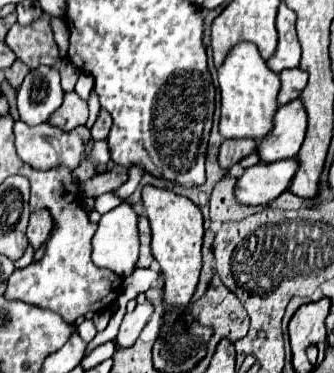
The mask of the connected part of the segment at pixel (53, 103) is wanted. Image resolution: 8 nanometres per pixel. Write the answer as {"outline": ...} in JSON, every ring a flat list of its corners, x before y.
{"outline":[[39,66,37,70,31,70,17,92,19,120,29,126,47,122,49,116,61,106,63,94,57,68]]}

